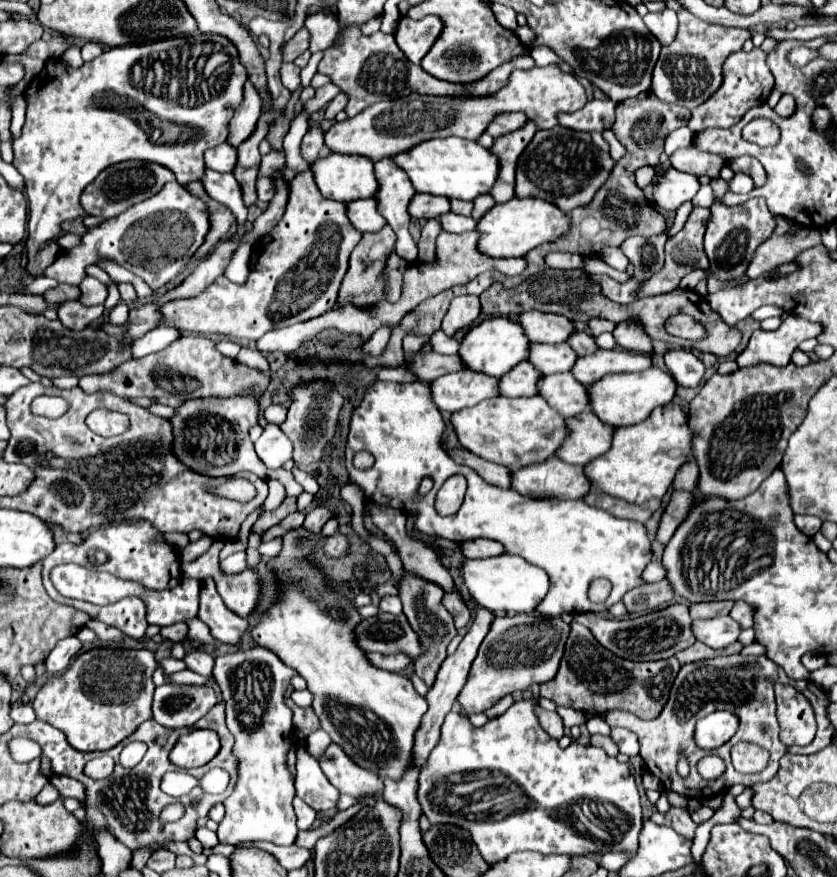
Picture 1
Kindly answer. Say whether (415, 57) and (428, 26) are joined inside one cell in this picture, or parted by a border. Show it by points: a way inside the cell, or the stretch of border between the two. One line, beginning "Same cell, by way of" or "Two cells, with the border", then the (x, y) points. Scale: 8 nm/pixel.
Same cell, by way of (409, 37)

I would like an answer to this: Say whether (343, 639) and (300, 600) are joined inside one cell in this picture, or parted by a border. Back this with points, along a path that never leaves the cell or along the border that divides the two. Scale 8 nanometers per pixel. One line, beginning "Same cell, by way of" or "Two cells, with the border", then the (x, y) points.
Same cell, by way of (314, 630)

